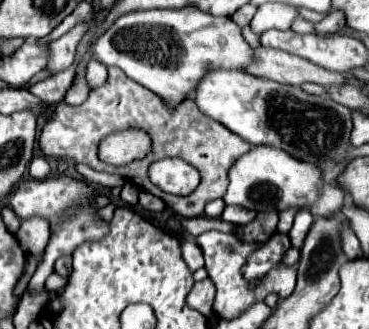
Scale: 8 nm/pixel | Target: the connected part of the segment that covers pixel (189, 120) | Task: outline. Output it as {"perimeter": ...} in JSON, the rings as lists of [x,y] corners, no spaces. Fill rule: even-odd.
{"perimeter":[[[109,68],[109,80],[103,86],[93,88],[89,98],[81,106],[69,106],[65,102],[59,102],[55,106],[51,118],[43,127],[38,144],[47,156],[71,158],[75,162],[89,164],[97,172],[119,174],[125,180],[131,180],[141,190],[147,190],[147,192],[163,198],[167,208],[171,208],[173,212],[177,212],[185,218],[201,216],[207,202],[211,202],[215,198],[223,198],[223,192],[227,190],[229,168],[243,154],[247,154],[247,150],[251,150],[251,146],[243,138],[231,134],[223,124],[219,124],[213,118],[207,118],[203,112],[199,112],[193,98],[187,98],[175,110],[167,110],[163,106],[163,100],[157,94],[153,94],[145,86],[137,84],[135,80],[127,78],[123,74],[123,70],[119,70],[119,68]],[[131,126],[137,126],[137,128],[143,128],[145,132],[149,132],[149,136],[153,138],[151,154],[145,160],[131,162],[123,168],[101,162],[97,156],[97,144],[107,134],[111,134],[115,130],[125,130]],[[167,156],[183,158],[187,164],[191,164],[199,170],[201,184],[189,196],[173,196],[151,184],[151,180],[147,176],[149,164],[155,160],[167,158]]]}

